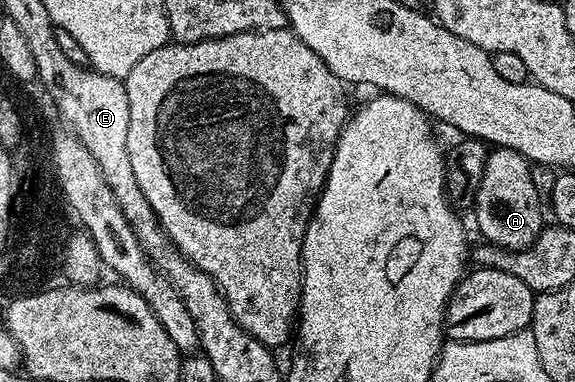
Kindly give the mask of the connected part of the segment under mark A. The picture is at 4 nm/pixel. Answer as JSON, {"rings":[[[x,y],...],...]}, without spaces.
{"rings":[[[498,146],[489,149],[474,201],[476,226],[485,243],[513,251],[530,248],[534,240],[538,240],[546,225],[546,210],[540,207],[540,190],[532,179],[531,169],[528,159],[510,148]]]}

